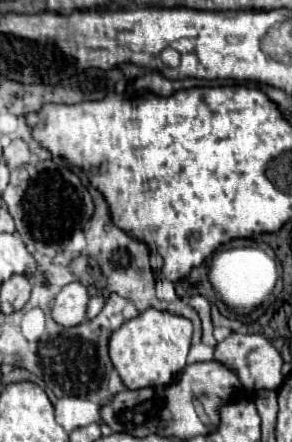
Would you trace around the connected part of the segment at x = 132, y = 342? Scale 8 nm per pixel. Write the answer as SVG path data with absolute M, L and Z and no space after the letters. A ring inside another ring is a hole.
M155 308L141 312L133 320L127 320L123 328L115 330L109 340L109 356L125 388L139 390L145 386L169 384L171 378L185 368L187 352L191 347L191 334L193 326L187 318Z

